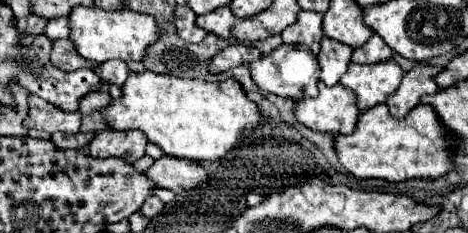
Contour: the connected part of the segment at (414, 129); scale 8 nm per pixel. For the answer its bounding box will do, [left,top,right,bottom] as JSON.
[334,105,452,181]

